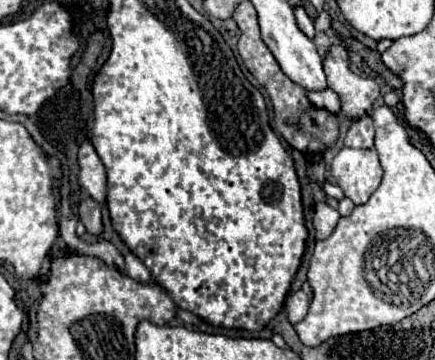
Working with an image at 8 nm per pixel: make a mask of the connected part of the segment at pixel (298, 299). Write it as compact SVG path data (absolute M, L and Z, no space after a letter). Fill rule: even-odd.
M295 291L287 303L287 315L289 315L289 321L295 325L299 323L309 311L309 297L303 293L303 291Z

